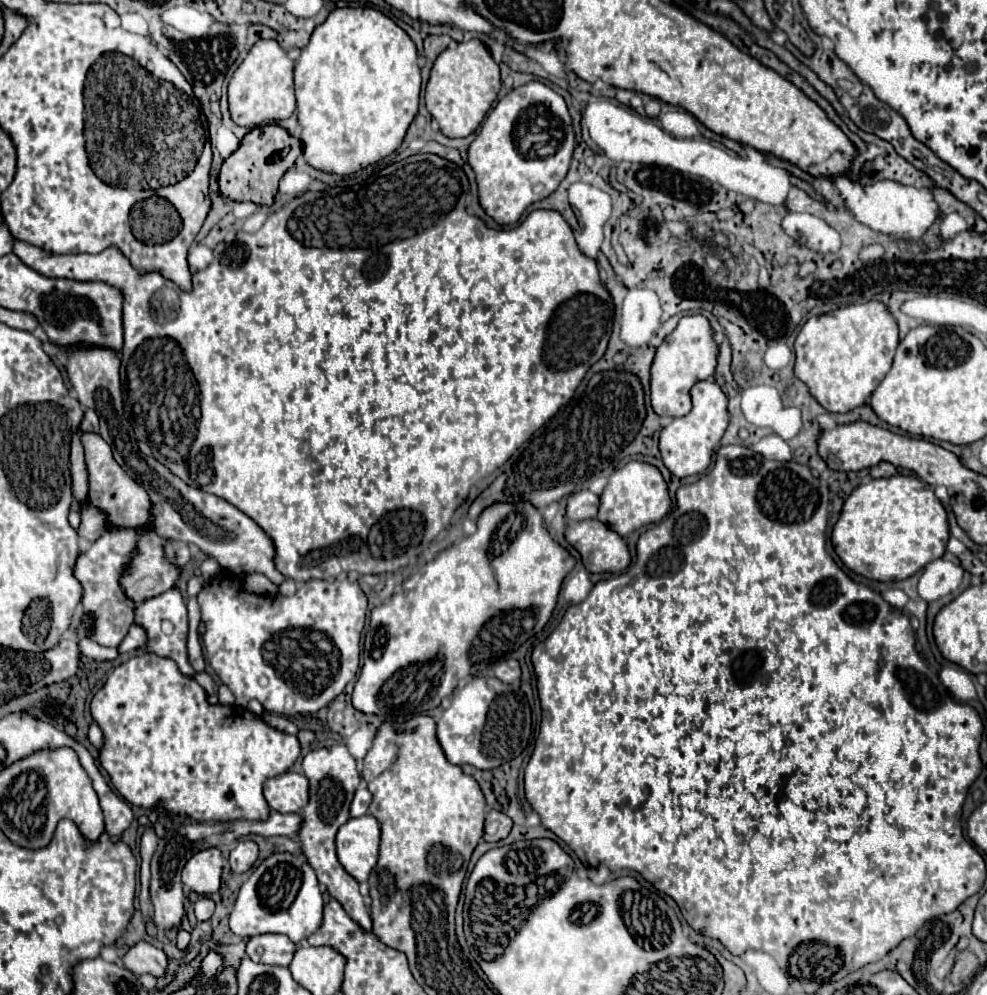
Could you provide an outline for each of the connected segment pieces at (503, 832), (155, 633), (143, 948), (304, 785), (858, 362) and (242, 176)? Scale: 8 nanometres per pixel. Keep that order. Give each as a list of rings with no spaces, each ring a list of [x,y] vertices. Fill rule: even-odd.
[[[490,811],[484,823],[484,839],[488,843],[496,843],[500,839],[506,839],[512,831],[512,819],[500,811]]]
[[[170,589],[154,599],[144,601],[142,605],[136,607],[136,617],[134,623],[144,627],[144,631],[148,633],[150,641],[146,643],[146,649],[150,653],[162,655],[162,657],[172,657],[178,663],[178,669],[186,675],[192,677],[194,669],[188,663],[188,651],[186,651],[186,641],[188,641],[188,617],[186,617],[186,603],[180,595],[178,589]]]
[[[138,941],[134,947],[130,947],[126,951],[126,955],[122,957],[122,963],[126,969],[130,969],[136,975],[150,973],[154,977],[160,977],[166,971],[168,957],[164,955],[162,949],[146,943],[146,941]]]
[[[292,771],[270,777],[264,783],[264,799],[274,811],[300,813],[308,803],[308,779]]]
[[[868,301],[862,305],[848,305],[820,317],[810,317],[804,323],[794,343],[794,375],[826,411],[848,413],[864,405],[884,379],[892,367],[896,347],[898,327],[884,303]]]
[[[262,125],[246,133],[240,147],[222,163],[220,169],[220,193],[230,201],[252,201],[256,205],[272,205],[278,191],[280,177],[294,165],[296,157],[302,153],[298,139],[288,135],[280,125]]]

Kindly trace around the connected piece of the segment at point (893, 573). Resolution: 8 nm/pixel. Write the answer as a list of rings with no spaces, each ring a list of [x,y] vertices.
[[[894,475],[888,479],[872,479],[870,483],[856,487],[844,501],[844,507],[832,529],[830,539],[836,555],[850,571],[874,581],[902,581],[918,573],[936,557],[944,555],[944,547],[948,541],[946,511],[940,499],[936,499],[932,491],[926,491],[924,483],[918,477]]]

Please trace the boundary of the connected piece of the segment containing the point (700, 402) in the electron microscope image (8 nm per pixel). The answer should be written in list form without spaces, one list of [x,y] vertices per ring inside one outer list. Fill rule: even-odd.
[[[714,379],[698,381],[692,391],[692,411],[686,417],[672,419],[660,433],[660,455],[664,465],[670,469],[676,477],[690,477],[702,473],[712,459],[714,447],[720,443],[726,427],[728,427],[728,399],[722,393],[722,389],[716,385]]]

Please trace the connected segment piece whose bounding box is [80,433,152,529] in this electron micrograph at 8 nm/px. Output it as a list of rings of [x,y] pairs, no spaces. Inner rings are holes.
[[[82,433],[82,445],[88,465],[88,477],[90,477],[90,493],[88,503],[106,515],[108,527],[126,527],[126,529],[144,529],[150,523],[152,503],[148,493],[116,463],[112,457],[110,445],[98,435],[98,433]]]

